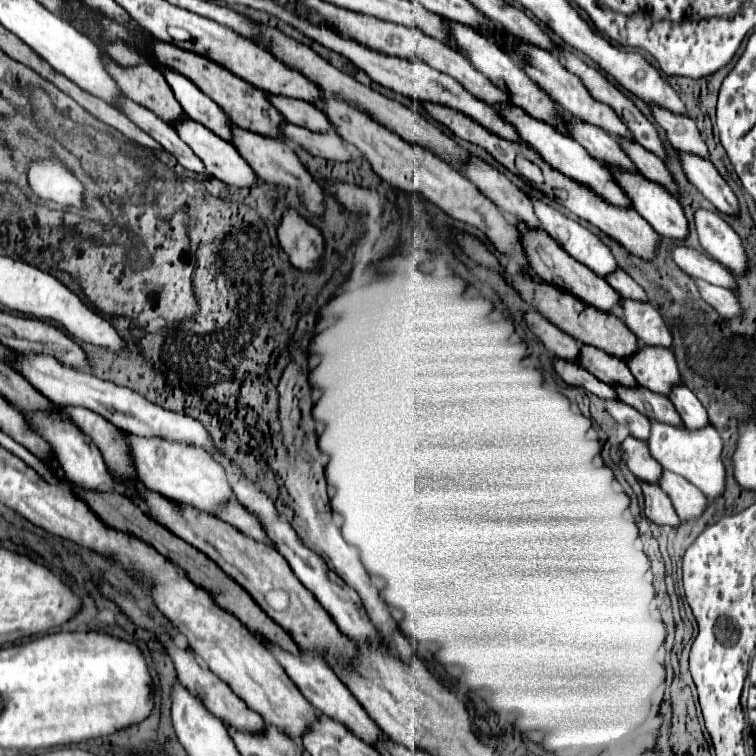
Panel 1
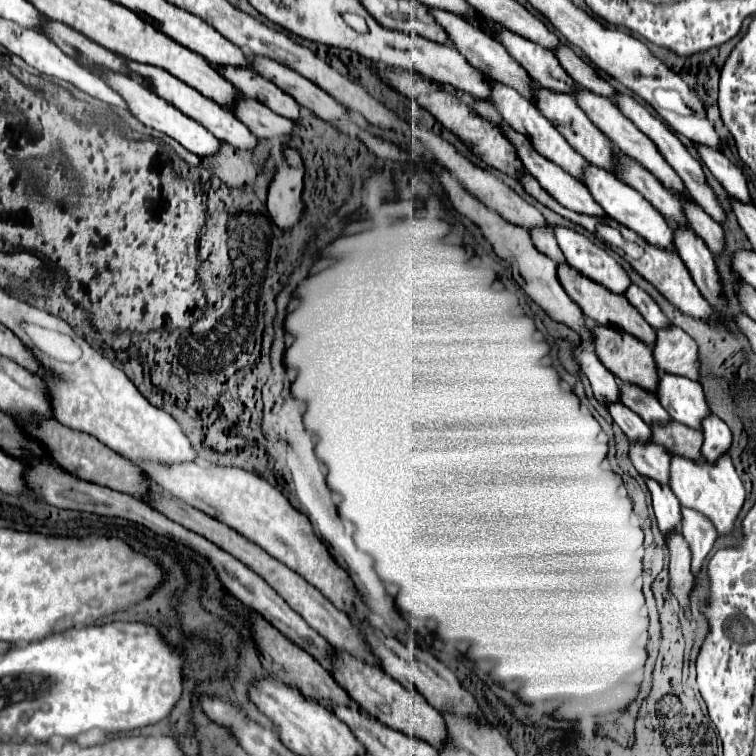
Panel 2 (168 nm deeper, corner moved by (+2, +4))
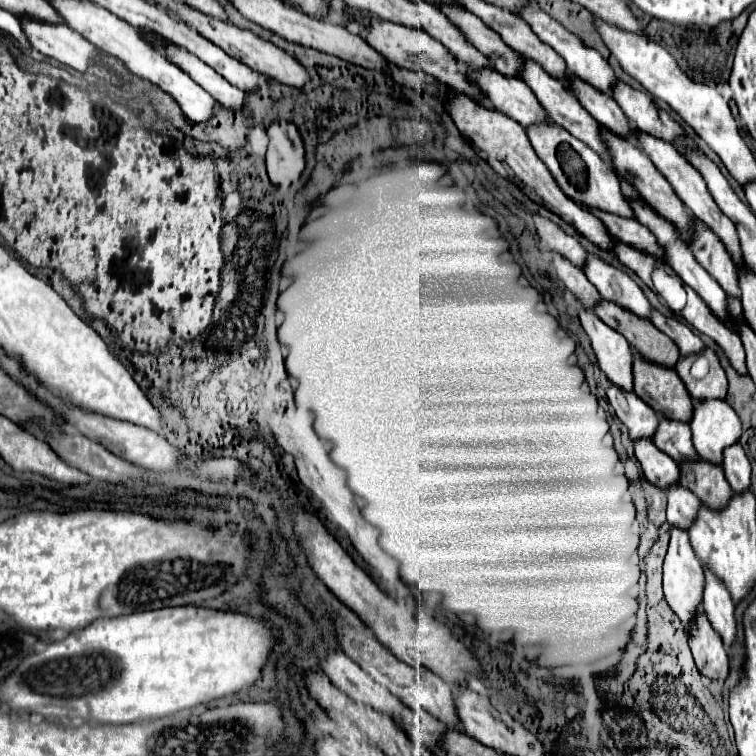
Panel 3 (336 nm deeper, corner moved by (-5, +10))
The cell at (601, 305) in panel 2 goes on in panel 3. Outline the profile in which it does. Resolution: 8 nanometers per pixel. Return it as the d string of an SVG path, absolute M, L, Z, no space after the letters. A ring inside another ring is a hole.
M601 301L597 317L601 317L605 325L619 331L645 361L675 369L679 361L677 345L673 345L665 333L655 329L651 321L641 321L641 317L633 317L633 313L625 313L625 309L617 309L617 305L609 305L607 301Z

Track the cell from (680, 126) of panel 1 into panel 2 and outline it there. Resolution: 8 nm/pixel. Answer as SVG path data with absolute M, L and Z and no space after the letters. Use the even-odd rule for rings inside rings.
M694 143L702 163L710 169L710 173L722 183L722 187L734 195L736 199L740 201L750 201L750 195L748 195L748 187L746 187L746 177L742 175L742 171L730 163L720 151L716 151L714 147L706 147L704 143Z

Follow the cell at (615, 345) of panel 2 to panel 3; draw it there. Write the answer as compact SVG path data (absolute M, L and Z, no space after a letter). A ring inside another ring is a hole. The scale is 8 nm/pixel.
M641 357L633 363L635 393L661 417L689 423L693 417L693 401L679 379L671 369L659 369L659 365L649 365Z

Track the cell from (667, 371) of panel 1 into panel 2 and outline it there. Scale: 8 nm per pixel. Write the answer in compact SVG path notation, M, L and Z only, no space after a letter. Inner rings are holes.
M662 373L658 377L658 387L654 393L660 405L666 407L670 417L678 423L686 423L688 427L698 427L702 415L710 413L700 383L688 377Z

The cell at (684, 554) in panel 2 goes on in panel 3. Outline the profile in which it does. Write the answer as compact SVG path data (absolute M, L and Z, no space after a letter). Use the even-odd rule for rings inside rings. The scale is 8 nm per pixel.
M697 613L697 621L693 625L693 637L689 639L695 665L699 673L711 681L725 681L729 675L729 659L727 651L721 645L721 637L713 633L705 613Z

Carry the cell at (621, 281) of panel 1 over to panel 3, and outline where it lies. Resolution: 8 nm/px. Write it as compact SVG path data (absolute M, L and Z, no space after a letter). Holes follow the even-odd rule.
M653 311L653 321L651 321L659 331L663 331L677 347L679 347L679 353L681 357L687 357L687 355L695 355L695 353L701 353L705 349L703 341L687 327L683 325L679 319L675 317L665 317L661 315L659 311Z

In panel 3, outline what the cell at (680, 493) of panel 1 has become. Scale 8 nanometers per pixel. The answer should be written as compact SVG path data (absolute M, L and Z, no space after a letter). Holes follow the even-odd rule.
M705 569L703 607L705 607L711 627L721 635L725 649L731 649L737 635L735 609L733 609L733 603L729 603L729 593L725 593L725 587L719 581L715 581L711 575L713 573Z

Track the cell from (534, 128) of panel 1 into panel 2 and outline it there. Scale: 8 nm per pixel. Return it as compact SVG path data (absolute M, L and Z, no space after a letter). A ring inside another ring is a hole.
M586 165L584 169L584 185L590 191L590 195L594 197L594 201L618 223L630 227L632 231L636 231L638 235L642 235L644 239L648 239L648 243L654 243L658 247L666 247L666 249L674 249L672 245L672 231L666 225L666 219L650 205L646 203L646 199L634 191L632 187L628 187L626 183L622 183L620 179L616 179L612 173L604 171L602 167L594 167L594 165Z

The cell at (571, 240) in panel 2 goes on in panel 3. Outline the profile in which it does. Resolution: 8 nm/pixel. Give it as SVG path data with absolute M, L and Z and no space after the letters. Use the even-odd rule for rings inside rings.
M587 255L585 275L597 287L605 301L615 303L637 317L651 319L651 303L625 271L603 263L597 255Z

